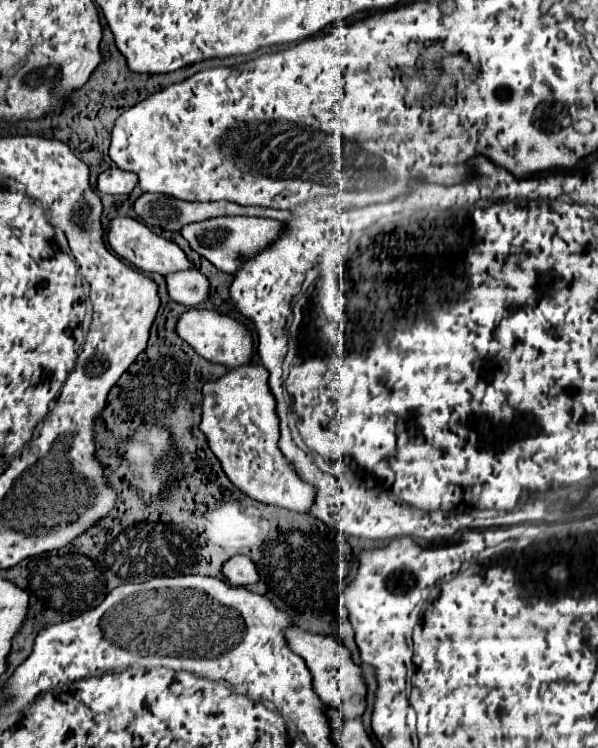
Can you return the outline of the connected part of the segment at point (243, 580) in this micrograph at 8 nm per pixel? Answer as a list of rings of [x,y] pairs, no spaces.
[[[235,555],[229,561],[225,561],[221,571],[223,571],[223,577],[231,585],[251,585],[257,581],[253,561],[249,557],[243,557],[243,555]]]

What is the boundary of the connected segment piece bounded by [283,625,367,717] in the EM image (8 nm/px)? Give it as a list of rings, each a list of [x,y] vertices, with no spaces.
[[[291,625],[289,629],[283,629],[283,635],[287,639],[287,645],[293,653],[297,653],[299,657],[303,657],[307,669],[313,675],[313,689],[315,693],[321,697],[321,701],[329,701],[327,699],[327,691],[325,691],[325,683],[331,683],[329,687],[337,689],[337,699],[341,703],[341,711],[347,717],[361,717],[365,711],[365,695],[367,695],[367,687],[365,681],[361,677],[361,669],[353,663],[349,651],[345,645],[341,645],[333,635],[313,635],[303,631],[297,625]]]

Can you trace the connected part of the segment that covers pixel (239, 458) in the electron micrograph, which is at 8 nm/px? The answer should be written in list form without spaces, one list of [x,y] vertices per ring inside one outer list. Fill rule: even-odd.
[[[261,363],[239,365],[203,385],[199,429],[205,433],[209,449],[237,489],[251,495],[255,501],[307,513],[315,489],[301,481],[279,453],[279,419],[275,415],[275,399],[267,385],[267,371]]]

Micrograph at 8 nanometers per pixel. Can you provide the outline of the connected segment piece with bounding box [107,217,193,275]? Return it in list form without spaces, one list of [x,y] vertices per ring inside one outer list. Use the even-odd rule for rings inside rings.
[[[115,217],[113,221],[109,221],[107,243],[119,257],[123,257],[125,261],[129,261],[131,265],[135,265],[141,271],[153,271],[153,273],[167,275],[173,271],[183,271],[183,269],[193,267],[189,263],[189,259],[185,257],[185,253],[173,241],[167,241],[167,239],[155,235],[151,229],[147,229],[141,221],[133,219],[133,217]]]

